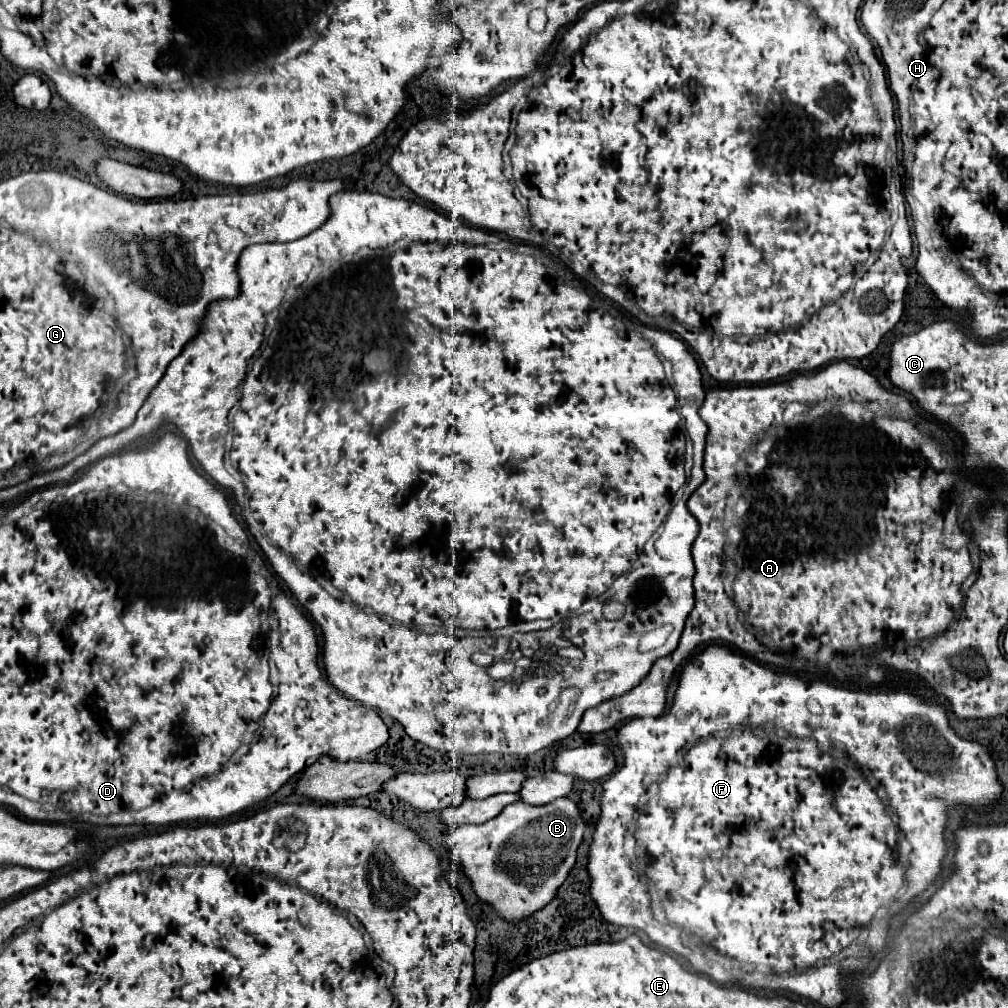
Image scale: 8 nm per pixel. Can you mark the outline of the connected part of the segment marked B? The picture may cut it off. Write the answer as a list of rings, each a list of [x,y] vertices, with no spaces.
[[[566,797],[556,799],[548,805],[528,805],[516,801],[504,807],[504,811],[496,819],[490,819],[484,825],[456,827],[448,831],[448,839],[452,843],[450,849],[458,857],[478,901],[482,905],[488,905],[498,917],[506,919],[508,923],[524,921],[554,901],[556,891],[566,881],[570,869],[576,863],[576,849],[582,843],[582,835],[584,821],[580,817],[580,809],[574,801]]]

